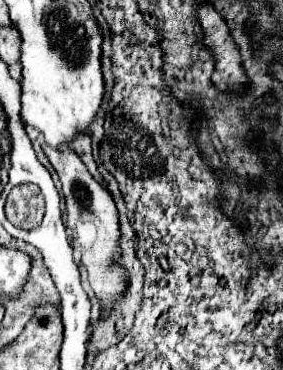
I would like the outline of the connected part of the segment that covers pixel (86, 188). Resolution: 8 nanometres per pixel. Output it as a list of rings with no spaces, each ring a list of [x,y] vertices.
[[[42,144],[50,164],[54,166],[56,174],[62,182],[62,192],[66,198],[66,228],[72,232],[72,248],[80,254],[80,268],[86,272],[86,286],[90,292],[90,298],[98,302],[100,314],[104,318],[110,316],[116,302],[124,298],[130,282],[128,282],[128,270],[118,262],[122,258],[120,248],[120,220],[118,210],[112,200],[112,196],[90,176],[84,162],[72,152],[72,150],[54,150],[46,144]]]

